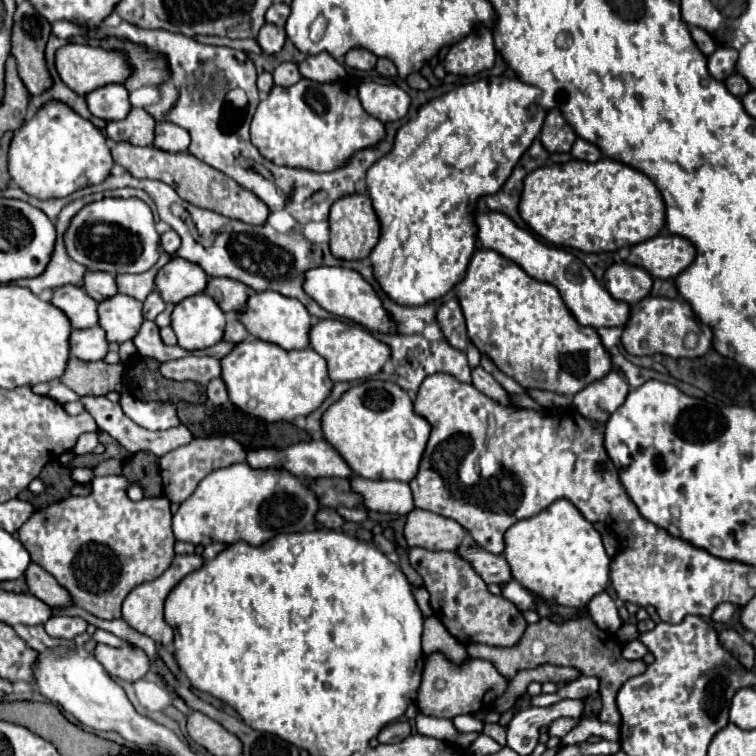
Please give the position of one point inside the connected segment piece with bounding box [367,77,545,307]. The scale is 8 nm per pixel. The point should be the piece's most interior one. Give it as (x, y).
(464, 144)

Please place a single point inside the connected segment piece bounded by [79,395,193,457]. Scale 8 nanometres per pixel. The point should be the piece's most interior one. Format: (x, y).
(109, 417)

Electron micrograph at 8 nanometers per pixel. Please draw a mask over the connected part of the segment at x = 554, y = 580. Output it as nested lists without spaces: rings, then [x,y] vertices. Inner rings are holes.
[[[559,499],[541,513],[515,523],[505,533],[505,557],[515,581],[565,607],[585,607],[609,583],[611,559],[605,553],[601,535],[567,499]]]

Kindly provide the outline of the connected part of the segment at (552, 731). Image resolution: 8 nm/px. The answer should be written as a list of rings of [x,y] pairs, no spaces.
[[[563,717],[563,719],[555,719],[551,725],[549,725],[549,735],[553,737],[565,737],[573,727],[579,725],[579,719],[573,719],[573,717]]]

